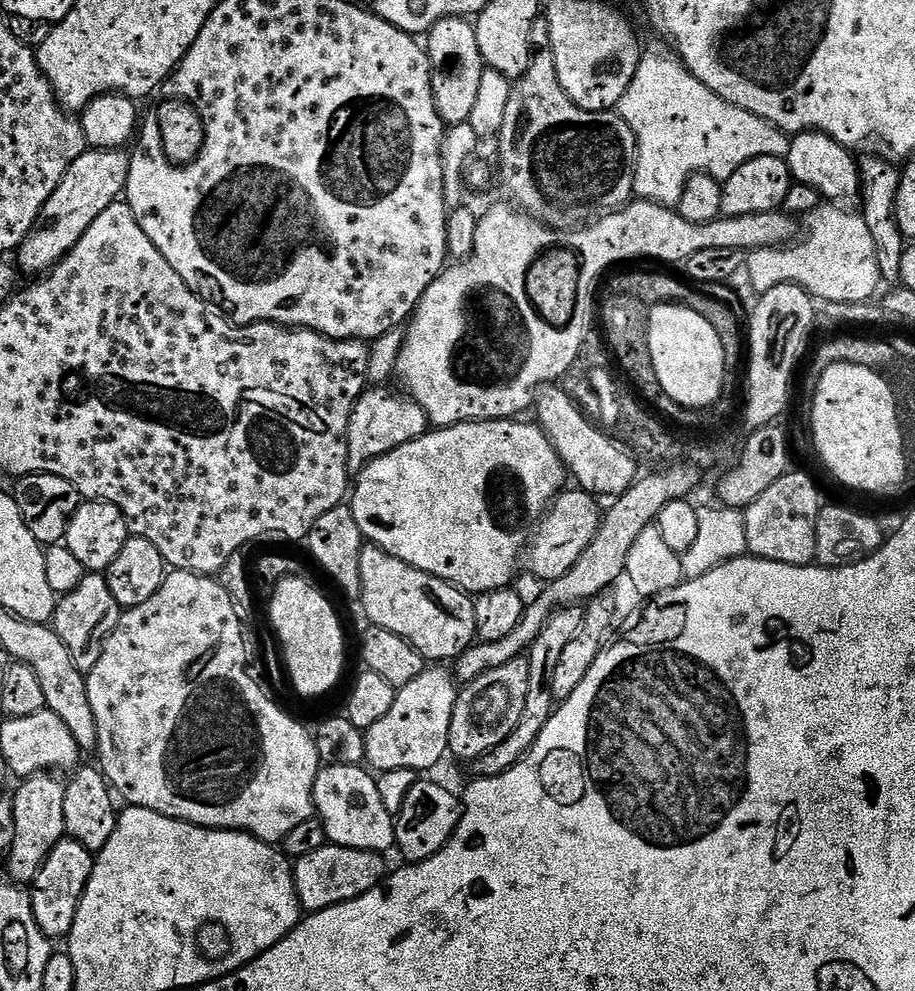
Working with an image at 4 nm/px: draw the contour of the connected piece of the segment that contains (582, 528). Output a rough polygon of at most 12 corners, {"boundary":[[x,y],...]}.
{"boundary":[[561,491],[526,549],[540,579],[562,578],[598,534],[602,504]]}

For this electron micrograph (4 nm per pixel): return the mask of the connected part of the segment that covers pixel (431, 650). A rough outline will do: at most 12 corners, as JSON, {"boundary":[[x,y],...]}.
{"boundary":[[375,544],[358,603],[428,662],[476,640],[475,599]]}

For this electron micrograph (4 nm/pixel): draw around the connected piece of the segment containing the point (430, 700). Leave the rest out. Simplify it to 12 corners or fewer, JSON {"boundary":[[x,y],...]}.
{"boundary":[[425,667],[364,732],[373,773],[449,755],[458,684]]}

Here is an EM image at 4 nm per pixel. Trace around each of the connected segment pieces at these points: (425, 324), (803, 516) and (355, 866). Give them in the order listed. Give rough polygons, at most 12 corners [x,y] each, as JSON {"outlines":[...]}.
{"outlines":[[[636,198],[477,219],[394,376],[433,429],[510,420],[581,359],[600,275],[788,246],[783,210]],[[789,470],[743,509],[751,555],[816,559],[816,484]],[[331,842],[295,861],[301,909],[381,887],[381,853]]]}

